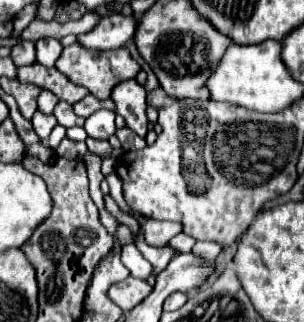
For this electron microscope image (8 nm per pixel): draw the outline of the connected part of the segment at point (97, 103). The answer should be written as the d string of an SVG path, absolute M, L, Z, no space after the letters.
M88 94L84 100L80 100L80 104L74 104L74 112L78 116L84 116L84 118L88 118L90 114L94 114L96 110L102 110L102 108L114 112L116 106L112 100L96 100L92 94Z

